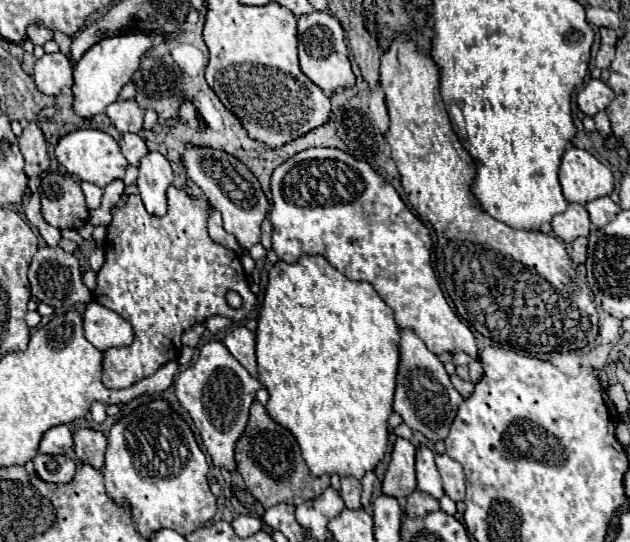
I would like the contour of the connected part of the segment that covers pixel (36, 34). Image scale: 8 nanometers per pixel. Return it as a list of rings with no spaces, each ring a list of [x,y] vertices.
[[[32,23],[28,29],[28,39],[34,43],[34,45],[44,45],[46,41],[52,39],[52,31],[48,27],[42,27],[42,23]]]

